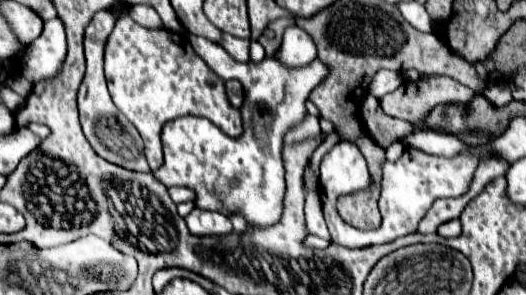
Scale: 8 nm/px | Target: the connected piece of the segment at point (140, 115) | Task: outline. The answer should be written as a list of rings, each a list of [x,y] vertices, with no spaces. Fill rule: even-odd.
[[[130,16],[118,18],[104,48],[104,70],[114,104],[136,126],[144,140],[152,172],[162,166],[160,130],[164,122],[176,116],[206,116],[224,134],[232,138],[242,134],[240,112],[230,106],[224,92],[224,80],[220,80],[192,50],[190,42],[176,32],[166,28],[144,28]]]

